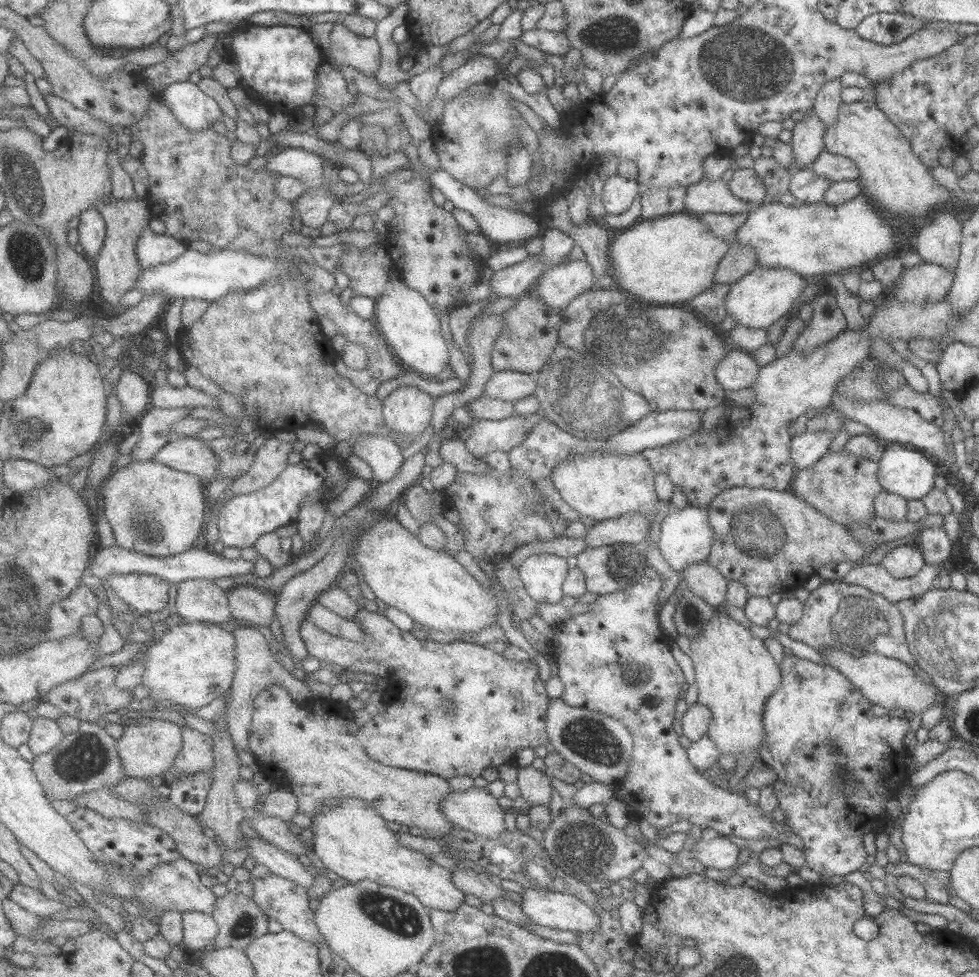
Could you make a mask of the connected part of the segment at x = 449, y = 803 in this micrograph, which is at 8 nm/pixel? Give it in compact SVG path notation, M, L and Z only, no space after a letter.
M472 786L455 790L440 801L442 813L456 827L472 830L484 837L498 837L505 830L506 809L488 787Z

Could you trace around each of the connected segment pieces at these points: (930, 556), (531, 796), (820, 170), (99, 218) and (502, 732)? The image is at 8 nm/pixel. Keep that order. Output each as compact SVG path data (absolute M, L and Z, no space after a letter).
M928 526L921 531L915 546L922 552L924 564L942 564L951 552L952 542L943 526Z
M533 766L521 767L518 774L518 783L522 790L522 796L534 805L551 802L553 792L553 780L547 772L541 772Z
M825 150L809 166L813 170L813 174L827 178L831 183L841 180L856 180L859 177L857 166L849 158L831 154Z
M89 207L80 214L77 226L79 244L89 257L98 257L107 240L107 225L104 216L96 209Z
M361 610L353 619L359 622L367 633L363 642L355 642L334 636L321 630L309 619L302 625L301 635L310 655L327 665L339 665L342 670L353 666L372 669L375 665L387 665L393 675L393 690L387 692L389 705L387 712L379 713L365 723L357 733L357 740L365 750L379 762L387 766L436 774L443 778L467 775L479 778L485 768L501 766L514 758L520 748L549 746L548 710L552 698L547 696L547 688L539 678L539 668L535 660L515 662L497 654L490 645L477 645L465 640L451 643L435 640L419 640L410 632L404 632L386 615Z

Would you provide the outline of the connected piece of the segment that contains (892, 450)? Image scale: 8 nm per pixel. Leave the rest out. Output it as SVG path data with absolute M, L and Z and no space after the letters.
M887 443L878 460L877 480L883 490L905 500L920 499L933 488L936 461L923 452Z

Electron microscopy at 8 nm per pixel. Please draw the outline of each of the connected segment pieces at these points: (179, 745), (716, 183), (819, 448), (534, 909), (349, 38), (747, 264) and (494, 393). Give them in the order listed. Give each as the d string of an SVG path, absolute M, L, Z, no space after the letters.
M150 720L141 726L135 723L125 726L122 737L117 741L117 750L128 778L151 779L153 776L166 776L172 772L176 758L184 748L184 728L167 720Z
M703 177L697 183L685 187L683 204L684 212L696 216L710 212L749 213L757 206L733 197L723 180L708 180Z
M804 431L790 439L790 456L795 471L807 468L817 462L831 444L832 434L829 431Z
M550 886L522 888L520 894L520 907L533 923L577 934L597 928L596 911L572 894L555 892Z
M343 17L335 21L331 39L329 62L354 66L366 75L375 76L381 66L381 46L375 37L364 37L343 23Z
M751 246L730 247L719 260L712 285L731 285L755 267L755 250Z
M517 371L496 372L488 382L481 398L499 398L516 402L531 395L536 395L540 386L539 376Z

